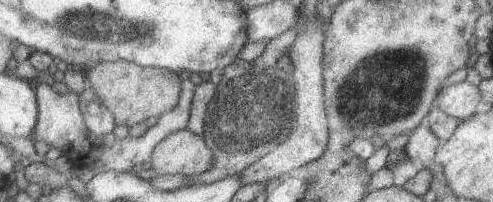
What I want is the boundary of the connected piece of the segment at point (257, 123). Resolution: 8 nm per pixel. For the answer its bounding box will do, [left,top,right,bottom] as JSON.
[190,26,301,186]

